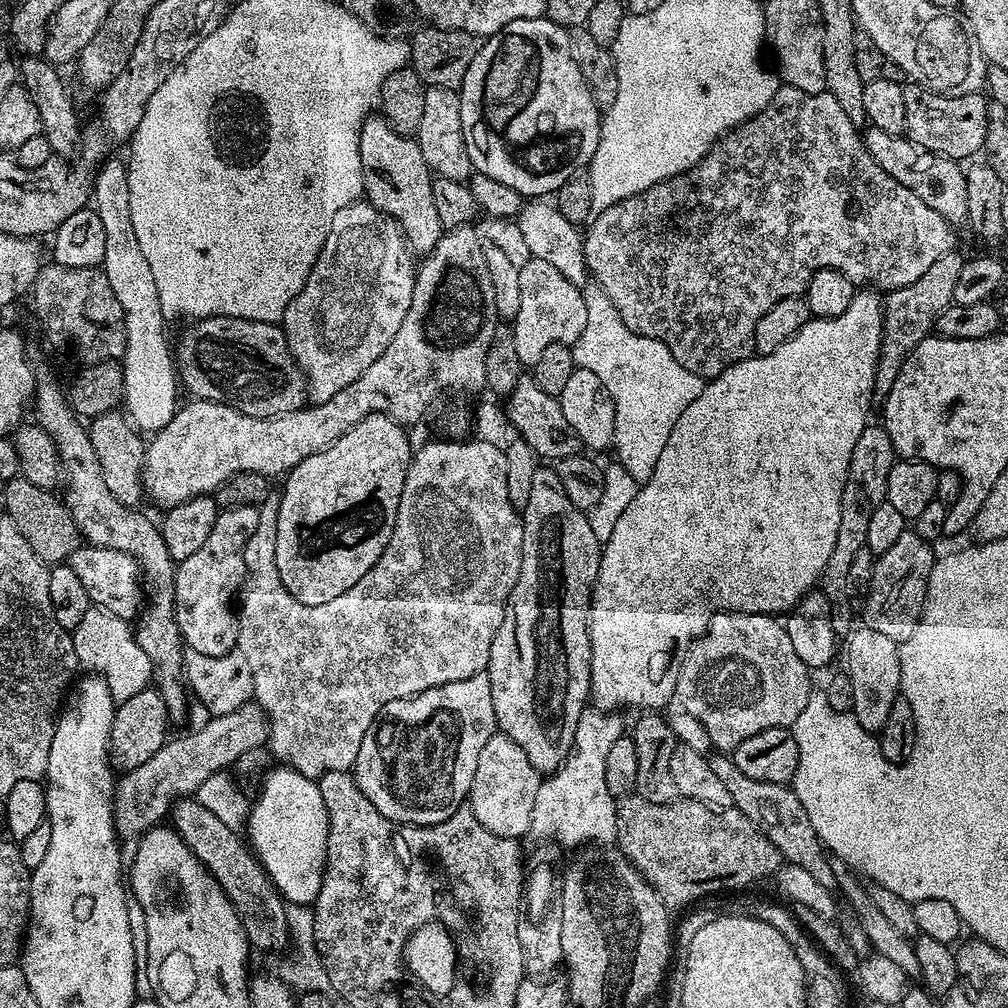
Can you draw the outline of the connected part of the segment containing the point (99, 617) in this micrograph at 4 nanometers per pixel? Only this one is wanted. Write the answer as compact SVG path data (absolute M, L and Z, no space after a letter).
M93 606L86 610L82 622L78 622L78 626L71 629L71 634L77 665L88 667L89 673L104 680L113 701L134 698L134 694L149 687L148 652L142 650L137 633L129 621L110 614L105 608Z

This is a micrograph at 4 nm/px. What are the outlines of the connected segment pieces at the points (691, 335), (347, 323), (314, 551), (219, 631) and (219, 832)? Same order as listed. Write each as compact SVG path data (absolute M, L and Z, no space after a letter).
M782 86L774 98L770 98L770 106L766 106L766 110L721 136L720 141L683 176L673 176L671 180L664 180L642 194L610 206L610 210L593 215L583 233L584 267L587 275L600 284L602 290L606 290L606 298L614 302L618 314L622 314L622 322L626 322L630 330L662 342L670 354L678 358L678 363L690 370L690 374L711 378L752 357L756 351L754 326L758 326L758 318L762 318L762 314L766 314L774 302L782 302L782 298L803 296L810 278L818 270L839 268L857 286L867 286L872 290L884 288L885 293L893 292L922 278L922 274L926 274L926 270L930 270L930 266L934 266L942 254L957 247L956 236L952 232L955 232L953 225L942 218L938 210L930 210L930 206L926 206L926 202L922 202L914 190L906 190L902 182L894 182L894 178L890 178L890 174L886 174L886 170L882 170L882 166L870 158L857 125L846 118L846 110L842 110L838 98L834 98L827 90L806 94L802 90Z
M357 202L338 210L334 214L334 222L330 226L330 234L318 254L318 262L314 262L314 270L302 286L300 293L286 306L282 327L286 334L286 342L290 346L292 356L304 371L308 385L307 399L312 404L321 404L342 386L350 386L386 346L390 346L390 338L398 334L398 326L402 326L402 318L406 318L406 310L410 310L410 298L416 281L417 265L407 242L404 231L394 218L367 202Z
M375 412L362 418L358 426L346 430L338 442L298 462L298 466L287 473L283 481L284 492L279 493L274 558L282 586L286 586L298 602L306 606L331 602L338 598L338 594L346 594L346 590L350 590L350 586L354 586L354 582L358 582L358 578L365 576L378 558L382 558L382 550L386 550L390 534L394 534L402 486L414 455L414 444L408 441L404 432L407 432L405 425Z
M256 506L223 509L217 515L214 530L210 530L206 543L196 553L190 554L190 558L179 561L175 565L174 619L178 622L181 641L191 651L208 656L220 656L236 648L240 622L234 601L244 587L244 551L246 542L250 542L254 530L258 530L259 517L260 509Z
M195 798L177 800L170 813L171 820L171 827L184 839L190 851L204 863L218 886L222 886L226 898L230 898L230 902L236 907L249 945L253 949L261 948L264 952L287 949L290 935L286 901L276 891L275 884L266 875L263 864L250 851L249 845L243 839L239 840L238 832L226 826L217 815L206 810Z

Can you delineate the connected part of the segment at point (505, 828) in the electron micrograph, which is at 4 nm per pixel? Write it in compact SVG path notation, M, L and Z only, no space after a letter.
M493 734L490 742L482 746L482 754L478 754L478 770L474 770L467 807L471 808L474 818L478 818L478 822L490 830L490 834L511 840L527 837L532 827L534 797L538 794L541 779L541 773L530 766L526 750L522 750L518 742L503 734Z

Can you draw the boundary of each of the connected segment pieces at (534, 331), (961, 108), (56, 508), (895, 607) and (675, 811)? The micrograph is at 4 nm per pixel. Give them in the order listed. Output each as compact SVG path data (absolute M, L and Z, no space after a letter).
M528 259L522 266L520 279L522 303L518 305L518 314L511 325L514 334L514 346L518 350L518 358L525 366L538 362L542 350L551 344L572 343L582 334L582 326L586 326L586 302L581 289L571 284L550 262Z
M912 82L905 87L904 97L906 126L903 135L918 146L934 154L948 156L957 162L964 162L967 156L974 155L976 151L979 153L983 149L989 101L980 92L971 92L965 96L943 96L941 92L931 92L923 84Z
M15 478L7 481L4 488L4 509L8 517L16 523L22 538L30 542L34 554L49 566L67 561L74 549L81 547L82 533L76 529L76 518L51 491L39 488L34 483Z
M905 530L895 540L894 546L890 546L890 550L886 550L886 554L875 557L872 581L869 584L868 594L862 601L863 623L870 630L878 630L878 634L886 634L886 638L893 640L897 646L903 644L906 638L910 638L910 634L914 634L914 626L918 626L920 621L920 615L924 609L924 599L928 593L928 579L934 563L932 548L933 545L929 541L923 540L915 530Z
M635 794L623 797L616 805L615 843L624 857L643 874L644 881L660 895L664 907L669 910L687 909L700 902L695 900L711 892L720 892L723 888L744 888L763 876L775 877L782 866L782 857L774 842L767 840L752 825L750 818L746 818L746 814L733 807L717 810L702 801L681 798L659 804L646 802L646 798Z

